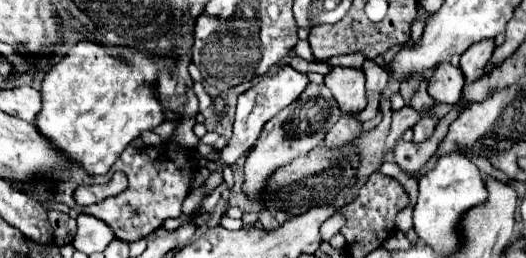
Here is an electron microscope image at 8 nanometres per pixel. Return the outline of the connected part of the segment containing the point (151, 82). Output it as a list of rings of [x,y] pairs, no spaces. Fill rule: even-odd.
[[[79,41],[45,73],[41,83],[43,109],[35,125],[65,155],[79,159],[91,175],[105,175],[141,131],[155,129],[165,121],[165,105],[157,93],[157,77],[161,71],[173,73],[175,67],[177,59],[171,55],[153,57],[133,47]],[[107,47],[115,49],[121,57],[107,55]]]

